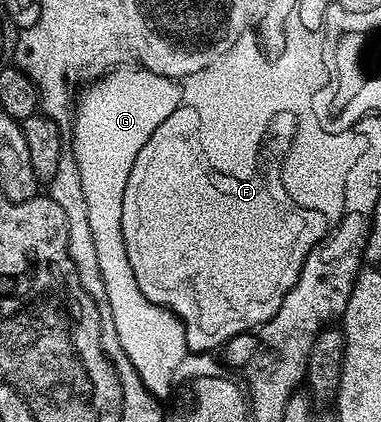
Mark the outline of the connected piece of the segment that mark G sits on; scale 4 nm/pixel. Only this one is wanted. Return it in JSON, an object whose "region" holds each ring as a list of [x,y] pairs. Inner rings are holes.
{"region":[[[118,67],[106,73],[104,77],[94,80],[86,89],[89,90],[82,97],[80,94],[75,105],[71,130],[71,136],[73,136],[71,148],[75,155],[75,163],[79,163],[79,180],[83,183],[83,199],[87,199],[87,220],[91,223],[91,239],[95,239],[95,255],[99,255],[99,275],[103,275],[103,287],[107,287],[107,303],[111,303],[111,320],[115,323],[115,335],[119,335],[119,347],[123,347],[123,355],[127,355],[127,359],[131,361],[131,367],[135,367],[135,371],[149,396],[164,399],[169,393],[169,384],[172,383],[177,368],[184,363],[185,357],[187,358],[185,329],[178,317],[173,316],[162,305],[151,303],[147,299],[145,290],[139,287],[139,283],[135,283],[135,271],[131,268],[131,259],[127,259],[127,243],[123,243],[123,191],[127,191],[127,179],[131,179],[131,167],[135,167],[135,159],[139,159],[139,151],[143,151],[143,143],[147,143],[147,139],[151,139],[155,127],[159,127],[159,123],[163,123],[163,119],[167,119],[167,115],[171,115],[171,111],[175,111],[181,106],[181,88],[178,82],[172,81],[161,73],[154,73],[152,69]]]}

